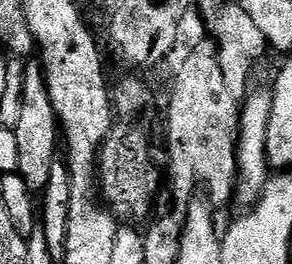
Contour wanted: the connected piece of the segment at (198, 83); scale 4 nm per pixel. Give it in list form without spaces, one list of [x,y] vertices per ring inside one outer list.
[[[204,37],[192,49],[191,56],[180,65],[175,75],[175,84],[171,87],[171,100],[167,103],[167,151],[171,157],[171,187],[180,205],[190,203],[198,187],[207,190],[206,198],[216,208],[234,200],[235,184],[239,181],[240,110],[240,100],[234,99],[229,89],[225,89],[225,77],[219,64],[219,48],[215,46],[214,39]]]

